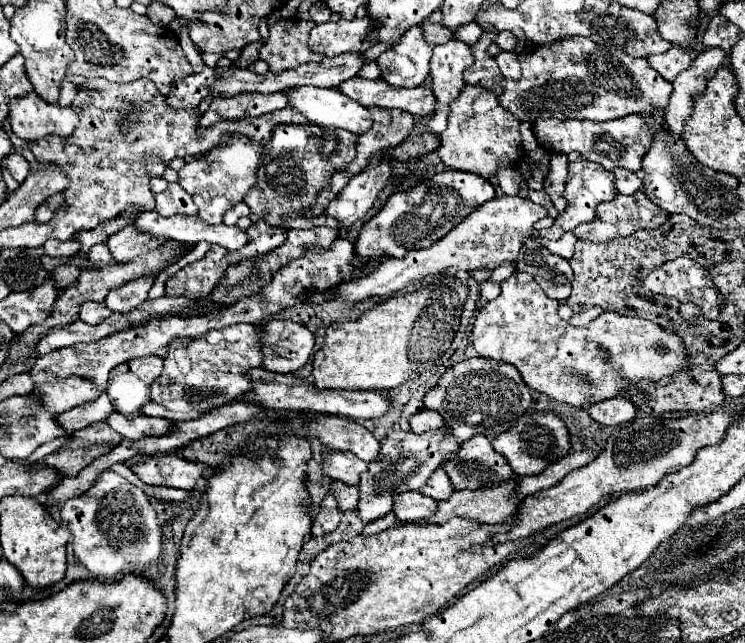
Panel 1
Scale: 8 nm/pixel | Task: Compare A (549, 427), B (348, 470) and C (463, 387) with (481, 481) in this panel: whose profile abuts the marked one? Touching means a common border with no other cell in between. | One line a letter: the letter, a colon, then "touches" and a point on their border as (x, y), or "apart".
A: touches (503, 456)
B: apart
C: touches (474, 435)

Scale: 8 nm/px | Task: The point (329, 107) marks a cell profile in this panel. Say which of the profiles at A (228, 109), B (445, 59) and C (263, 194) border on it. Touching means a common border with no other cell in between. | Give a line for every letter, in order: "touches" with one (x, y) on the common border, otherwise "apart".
A: touches (286, 98)
B: apart
C: touches (331, 127)

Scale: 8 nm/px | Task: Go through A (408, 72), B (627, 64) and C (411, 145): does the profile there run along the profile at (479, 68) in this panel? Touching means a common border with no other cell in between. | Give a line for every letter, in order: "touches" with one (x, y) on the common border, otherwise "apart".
A: apart
B: touches (498, 84)
C: apart

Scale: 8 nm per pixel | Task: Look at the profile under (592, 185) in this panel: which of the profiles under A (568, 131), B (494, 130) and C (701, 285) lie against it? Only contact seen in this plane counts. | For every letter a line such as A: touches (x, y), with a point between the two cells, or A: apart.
A: touches (596, 163)
B: apart
C: apart

